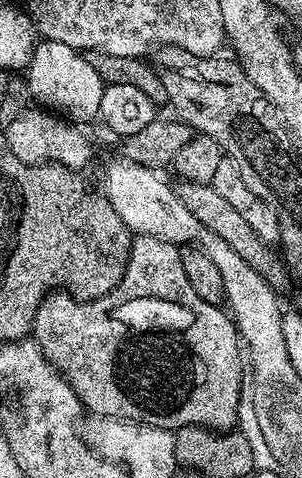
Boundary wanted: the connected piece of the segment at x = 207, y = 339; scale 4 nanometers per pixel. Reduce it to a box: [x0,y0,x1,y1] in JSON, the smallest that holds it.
[31,236,243,431]

